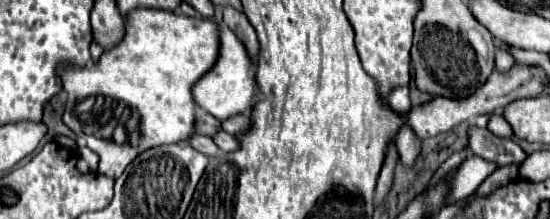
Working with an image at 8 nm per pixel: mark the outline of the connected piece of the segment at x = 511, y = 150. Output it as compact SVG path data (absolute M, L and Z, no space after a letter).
M478 126L470 128L470 150L472 154L498 166L520 166L526 160L526 152L514 140L496 138L492 132Z

